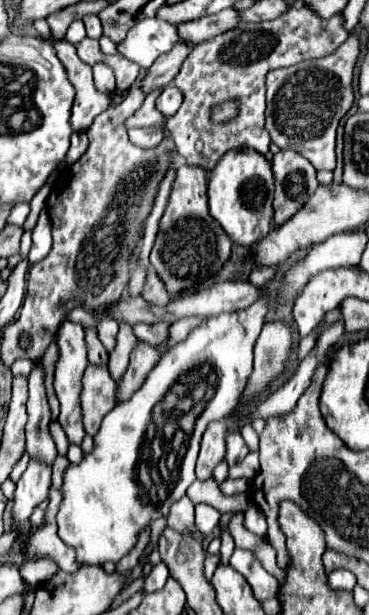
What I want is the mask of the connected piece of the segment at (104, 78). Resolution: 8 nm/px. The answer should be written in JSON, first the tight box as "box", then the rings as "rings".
{"box":[93,62,115,94],"rings":[[[103,62],[93,66],[93,78],[95,78],[95,86],[97,90],[101,90],[103,94],[111,94],[115,90],[115,78],[113,78],[113,70],[109,66],[105,66]]]}

